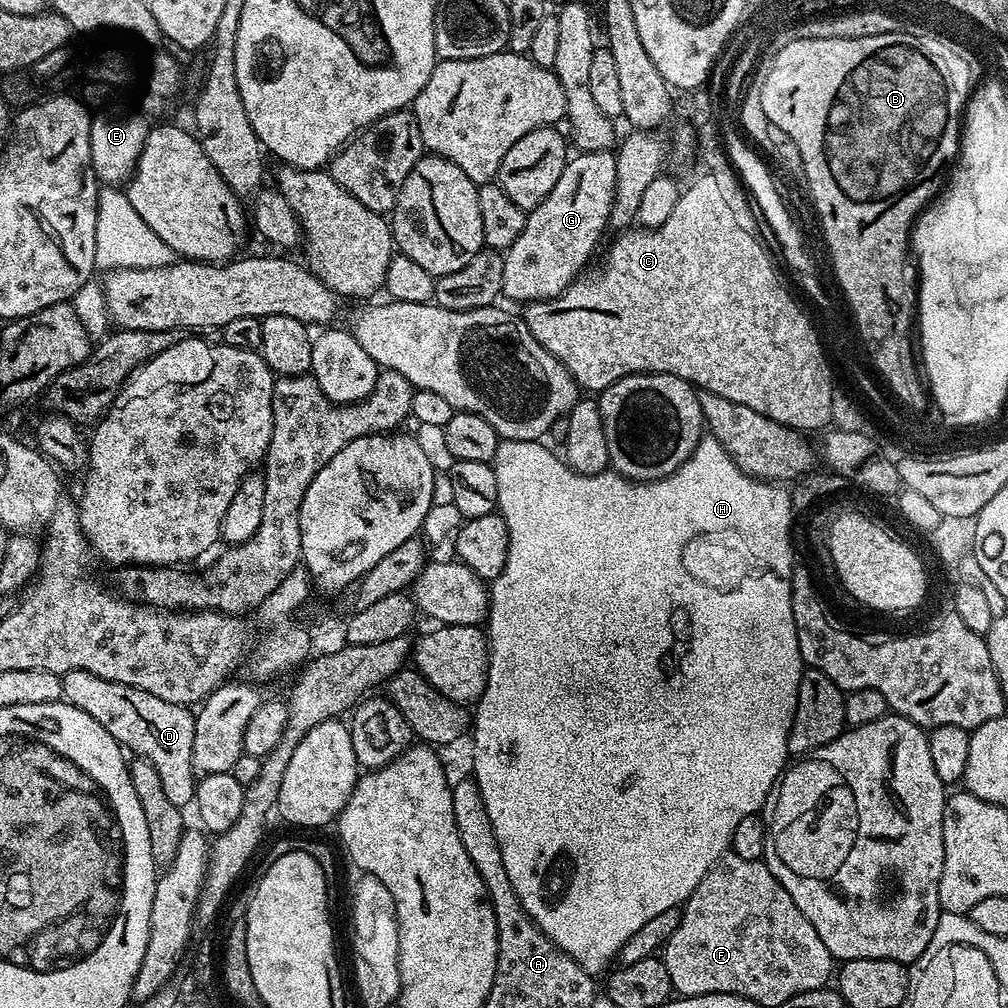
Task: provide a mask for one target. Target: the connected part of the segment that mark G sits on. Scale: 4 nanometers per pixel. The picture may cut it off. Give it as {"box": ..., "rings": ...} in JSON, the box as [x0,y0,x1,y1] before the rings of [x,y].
{"box":[502,151,616,305],"rings":[[[611,151],[580,152],[573,155],[568,165],[562,170],[562,178],[550,194],[537,208],[526,215],[526,226],[522,226],[522,234],[518,234],[518,242],[510,246],[504,253],[504,269],[502,270],[503,295],[512,300],[520,300],[521,305],[534,300],[549,300],[562,294],[581,275],[584,263],[592,256],[600,235],[608,228],[610,210],[616,193],[616,157]]]}

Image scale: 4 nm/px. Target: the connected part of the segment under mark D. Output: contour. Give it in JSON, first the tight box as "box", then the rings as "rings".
{"box":[60,670,197,810],"rings":[[[70,670],[61,675],[60,681],[67,703],[78,706],[78,710],[86,710],[94,722],[106,726],[121,748],[151,762],[154,770],[158,770],[158,778],[162,778],[164,793],[174,806],[184,810],[187,804],[189,807],[193,803],[197,782],[192,770],[196,718],[191,707],[154,698],[154,694],[146,694],[146,690],[110,682],[86,670]]]}

